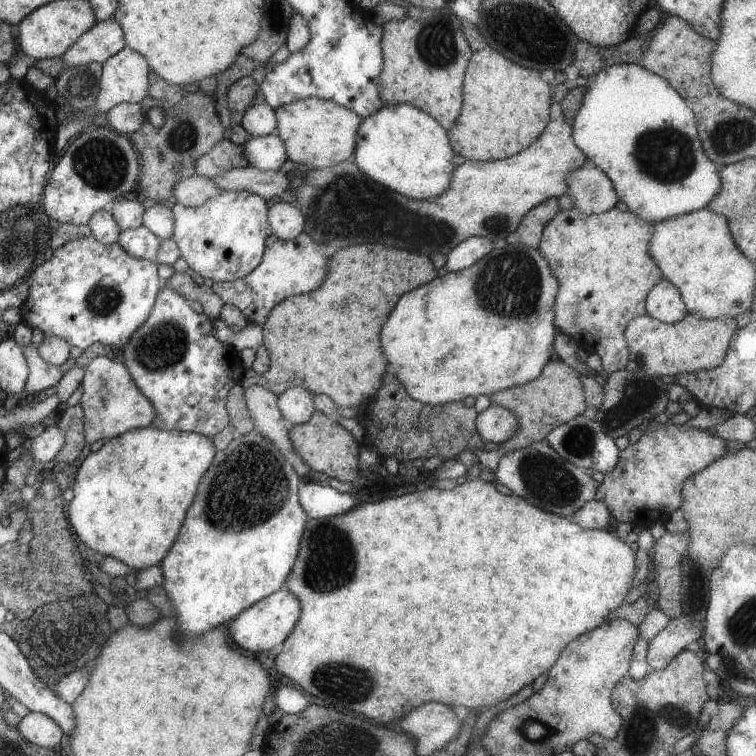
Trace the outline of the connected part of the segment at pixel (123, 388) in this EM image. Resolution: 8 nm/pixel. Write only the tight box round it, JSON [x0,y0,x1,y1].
[80,356,157,445]

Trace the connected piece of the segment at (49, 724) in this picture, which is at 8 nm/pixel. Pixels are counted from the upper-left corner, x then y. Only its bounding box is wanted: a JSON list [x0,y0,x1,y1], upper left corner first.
[17,711,63,749]

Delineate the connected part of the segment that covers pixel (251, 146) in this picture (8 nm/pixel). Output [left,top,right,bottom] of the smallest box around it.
[243,135,288,171]

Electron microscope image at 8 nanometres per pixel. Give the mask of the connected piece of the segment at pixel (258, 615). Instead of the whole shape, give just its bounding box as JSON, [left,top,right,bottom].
[229,587,302,652]

